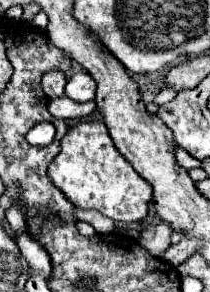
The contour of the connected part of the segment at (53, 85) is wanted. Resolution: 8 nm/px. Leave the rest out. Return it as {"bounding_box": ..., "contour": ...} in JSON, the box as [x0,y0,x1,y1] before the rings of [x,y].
{"bounding_box":[41,70,67,98],"contour":[[[51,70],[43,76],[41,86],[43,86],[47,98],[63,98],[65,96],[65,82],[67,82],[67,78],[63,72]]]}

